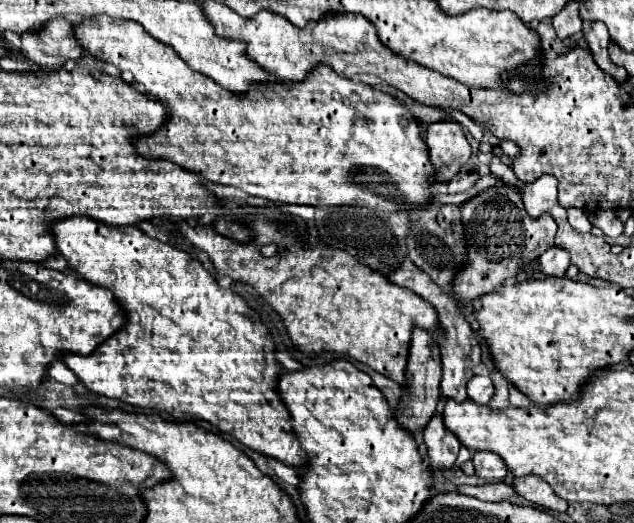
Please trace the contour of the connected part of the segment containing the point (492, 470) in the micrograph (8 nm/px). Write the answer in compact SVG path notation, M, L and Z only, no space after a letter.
M475 451L473 453L475 473L485 481L503 481L507 477L507 465L501 457L489 453L489 451Z

